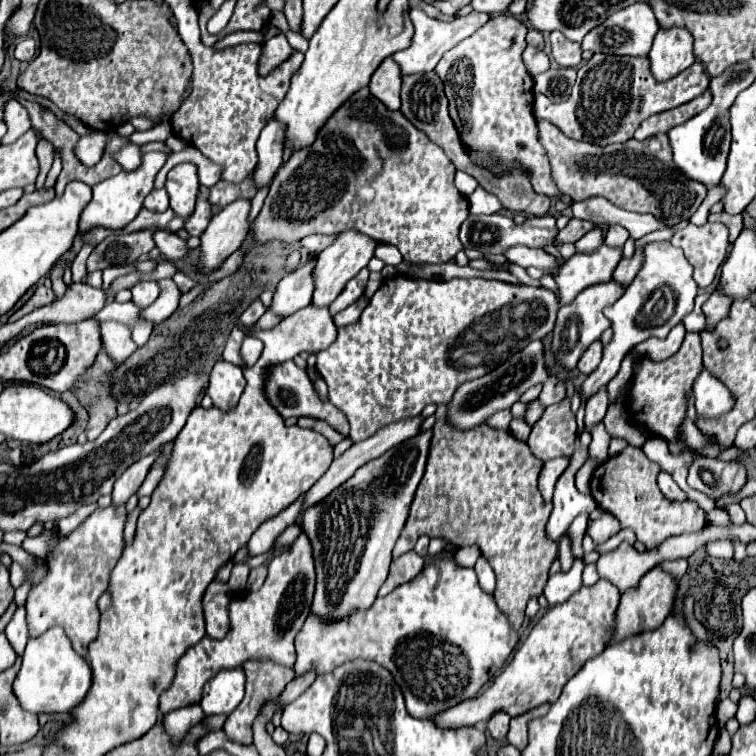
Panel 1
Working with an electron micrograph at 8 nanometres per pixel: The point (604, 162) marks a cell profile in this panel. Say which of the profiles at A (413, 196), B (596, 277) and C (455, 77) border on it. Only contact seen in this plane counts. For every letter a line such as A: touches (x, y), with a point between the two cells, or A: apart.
A: apart
B: apart
C: touches (548, 158)

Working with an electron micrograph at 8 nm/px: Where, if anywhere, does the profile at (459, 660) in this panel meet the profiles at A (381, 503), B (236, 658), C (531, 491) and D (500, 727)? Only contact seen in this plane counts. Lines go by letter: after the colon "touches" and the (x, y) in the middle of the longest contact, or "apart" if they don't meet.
A: touches (345, 616)
B: touches (295, 638)
C: touches (503, 614)
D: apart

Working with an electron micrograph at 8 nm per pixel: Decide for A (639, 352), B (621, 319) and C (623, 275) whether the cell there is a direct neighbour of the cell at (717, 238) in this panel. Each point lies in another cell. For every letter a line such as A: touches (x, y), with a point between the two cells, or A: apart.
A: apart
B: touches (687, 261)
C: apart

